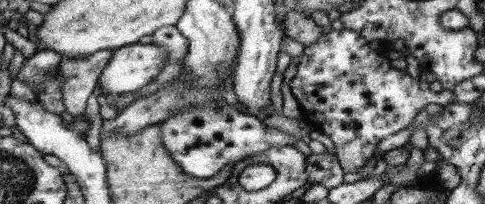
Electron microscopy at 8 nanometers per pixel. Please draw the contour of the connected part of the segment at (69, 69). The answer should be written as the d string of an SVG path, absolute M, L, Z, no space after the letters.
M98 50L86 58L64 58L61 61L64 108L75 118L85 112L88 98L97 87L98 79L114 51Z

